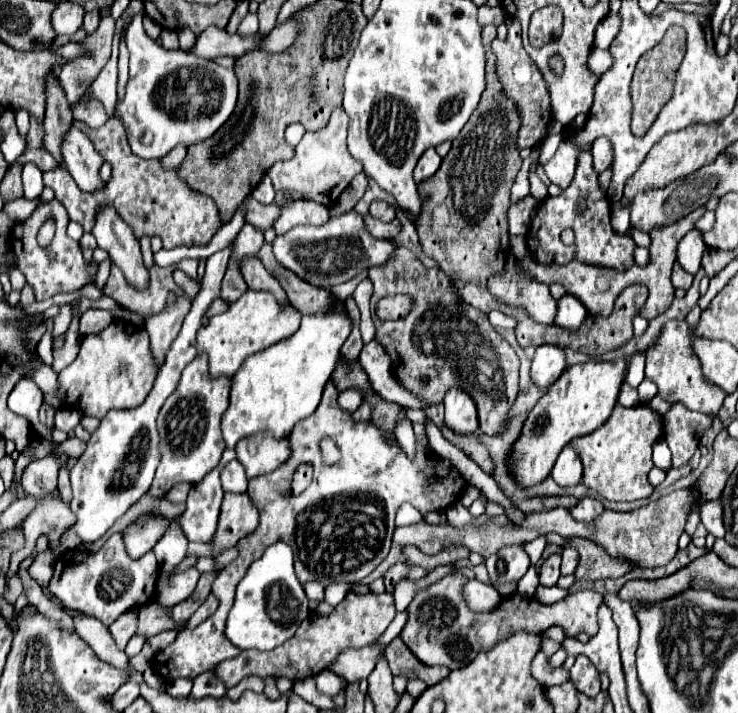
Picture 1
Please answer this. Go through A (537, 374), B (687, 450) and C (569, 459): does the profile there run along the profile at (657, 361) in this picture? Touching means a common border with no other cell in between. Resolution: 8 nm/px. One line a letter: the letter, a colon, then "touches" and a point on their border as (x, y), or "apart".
A: apart
B: touches (692, 409)
C: apart

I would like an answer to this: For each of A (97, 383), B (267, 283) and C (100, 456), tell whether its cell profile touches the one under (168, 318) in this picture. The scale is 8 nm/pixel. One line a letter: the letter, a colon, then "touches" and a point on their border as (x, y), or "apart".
A: touches (150, 348)
B: apart
C: touches (177, 335)

